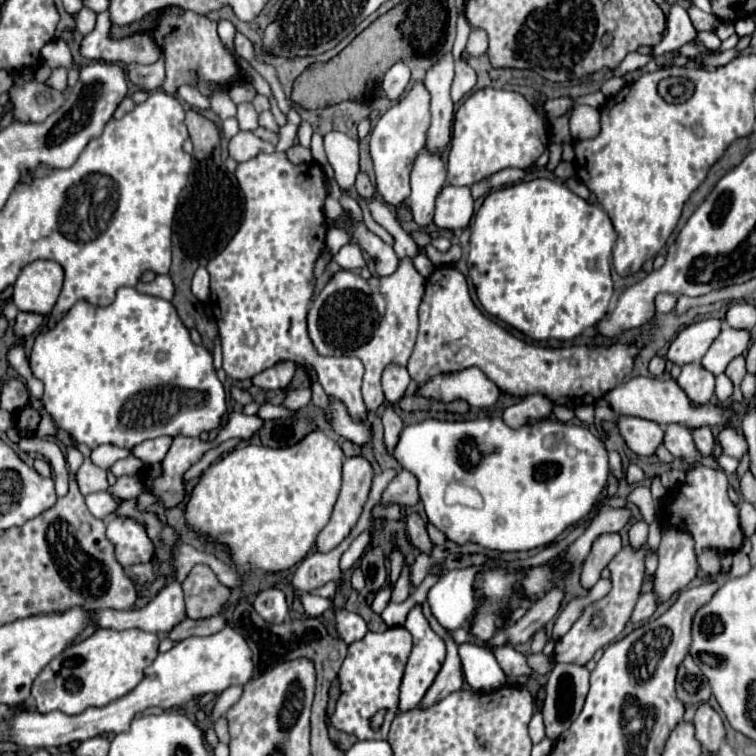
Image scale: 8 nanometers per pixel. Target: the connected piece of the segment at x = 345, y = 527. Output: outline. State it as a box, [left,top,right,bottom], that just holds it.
[317,456,373,552]

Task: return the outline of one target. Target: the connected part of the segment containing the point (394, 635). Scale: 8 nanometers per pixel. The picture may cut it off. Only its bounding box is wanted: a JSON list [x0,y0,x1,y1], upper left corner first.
[327,628,411,740]

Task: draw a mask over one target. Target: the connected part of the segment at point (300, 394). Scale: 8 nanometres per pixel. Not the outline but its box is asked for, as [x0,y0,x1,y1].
[285,390,311,412]

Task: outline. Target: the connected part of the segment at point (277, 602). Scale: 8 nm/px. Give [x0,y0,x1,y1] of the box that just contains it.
[253,588,289,624]

